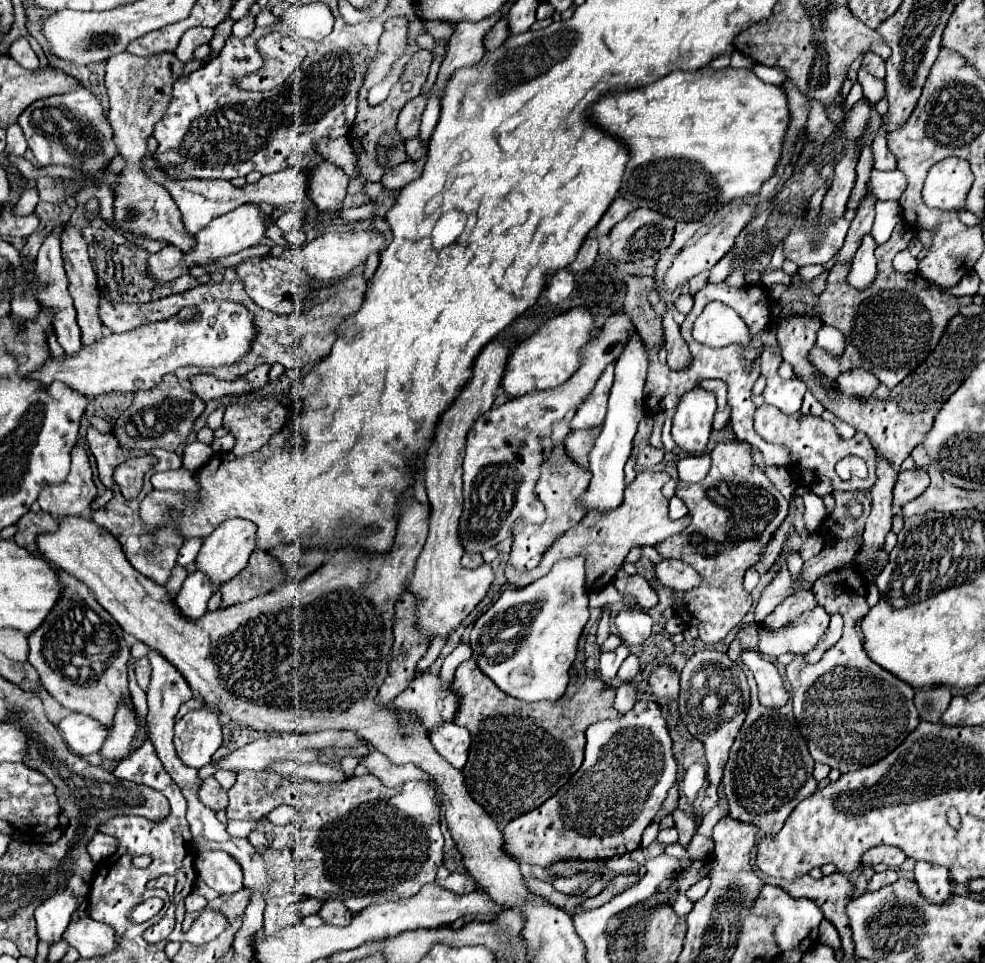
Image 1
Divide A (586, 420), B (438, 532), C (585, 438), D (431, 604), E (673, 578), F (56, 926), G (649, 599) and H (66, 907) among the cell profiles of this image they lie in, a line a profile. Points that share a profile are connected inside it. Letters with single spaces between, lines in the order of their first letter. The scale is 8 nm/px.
A
B D
C
E
F H
G

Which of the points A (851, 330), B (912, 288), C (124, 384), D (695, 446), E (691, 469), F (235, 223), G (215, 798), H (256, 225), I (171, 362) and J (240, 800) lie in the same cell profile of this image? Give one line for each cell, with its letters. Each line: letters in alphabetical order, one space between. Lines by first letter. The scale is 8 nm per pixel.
A B
C I
D
E
F H
G
J

